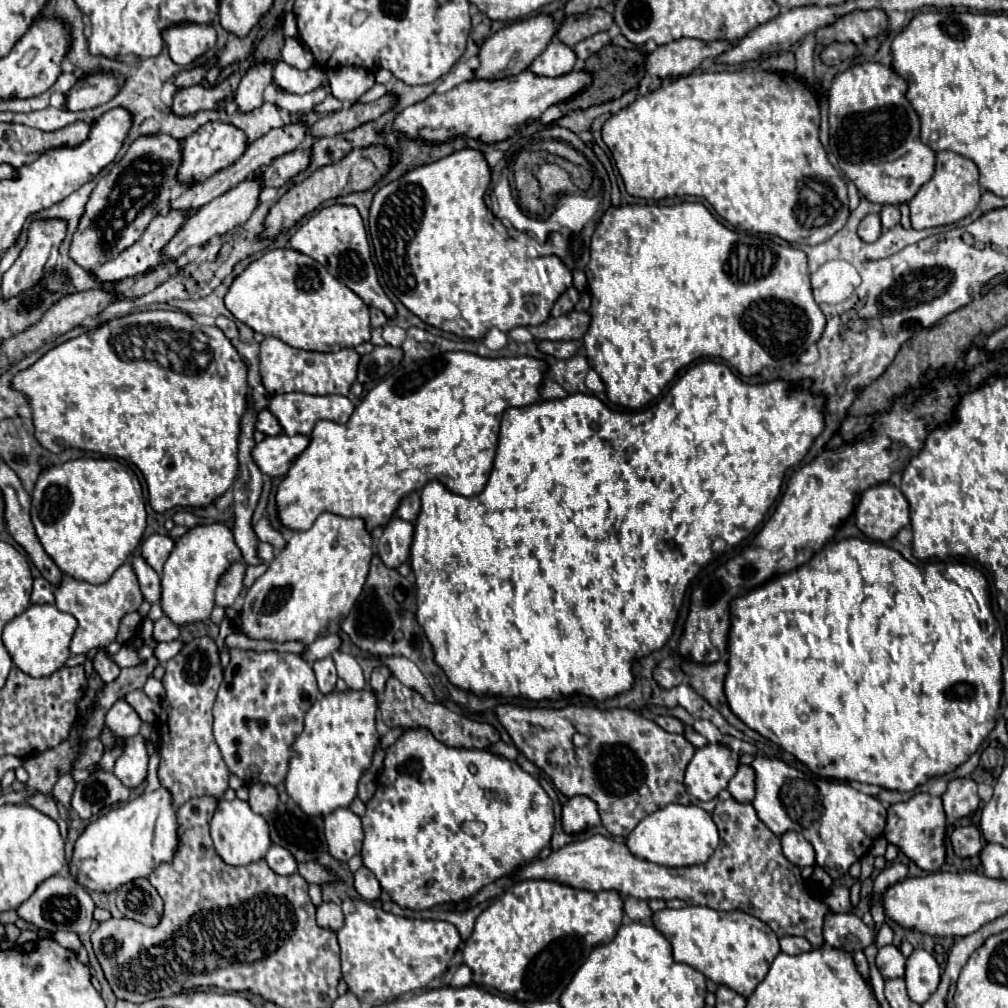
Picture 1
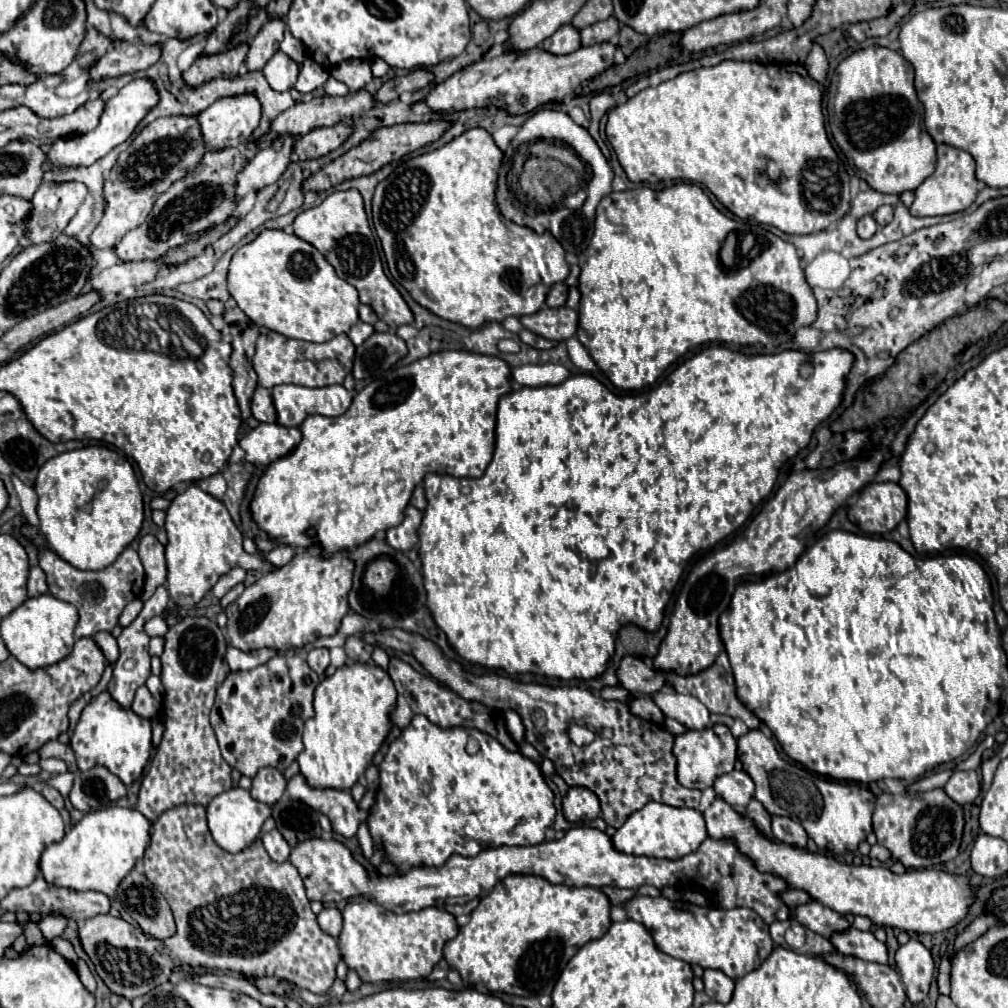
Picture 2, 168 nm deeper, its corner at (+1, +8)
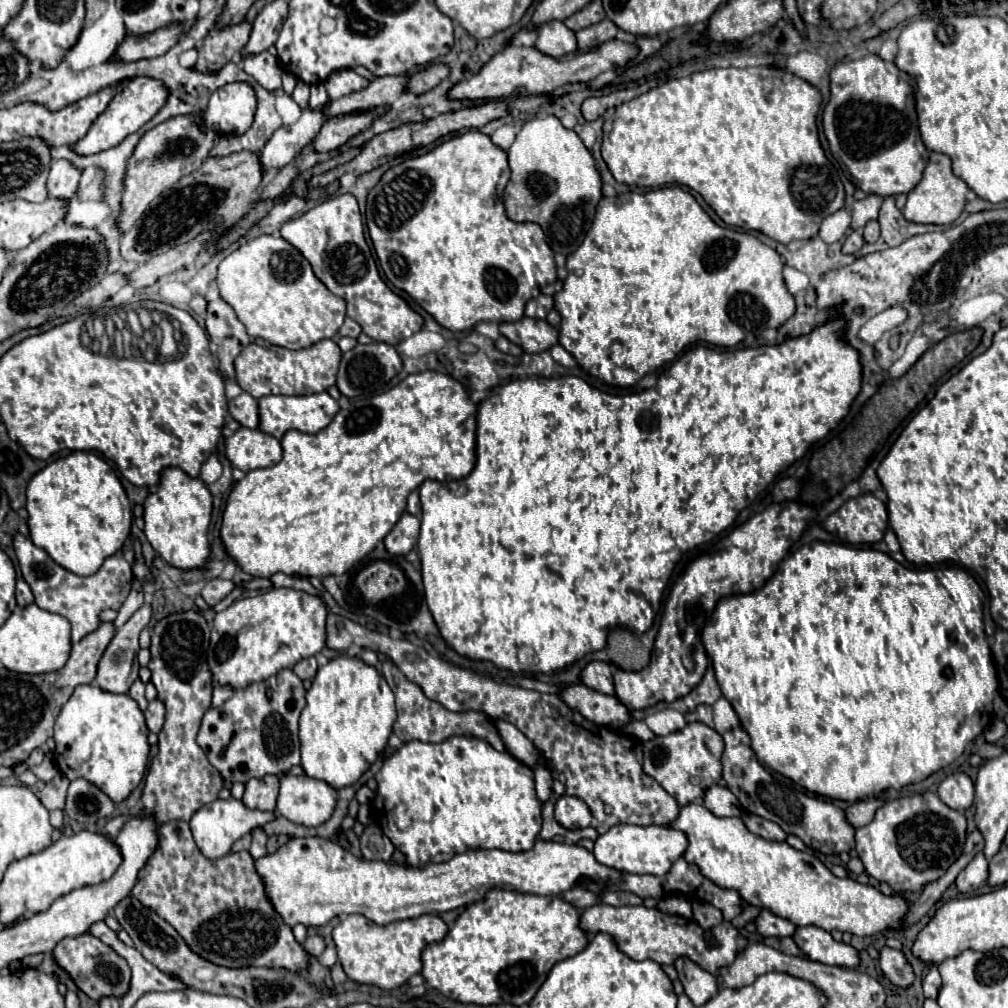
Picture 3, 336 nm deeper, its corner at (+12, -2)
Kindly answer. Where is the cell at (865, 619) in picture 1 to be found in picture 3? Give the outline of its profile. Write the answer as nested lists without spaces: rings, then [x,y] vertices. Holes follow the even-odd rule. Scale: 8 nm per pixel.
[[[813,541],[809,545],[803,545],[799,551],[791,553],[787,559],[783,559],[781,567],[761,589],[747,595],[723,597],[717,603],[701,637],[707,657],[713,663],[719,687],[733,705],[735,713],[739,715],[743,729],[749,733],[751,747],[757,759],[763,765],[793,779],[811,793],[855,803],[873,797],[889,787],[901,789],[909,783],[919,783],[927,779],[931,773],[951,765],[965,751],[967,743],[981,735],[983,729],[991,723],[991,703],[997,693],[997,673],[983,631],[981,597],[983,591],[979,589],[977,581],[962,568],[907,569],[895,559],[891,559],[887,553],[875,551],[873,548],[860,549],[842,543]]]

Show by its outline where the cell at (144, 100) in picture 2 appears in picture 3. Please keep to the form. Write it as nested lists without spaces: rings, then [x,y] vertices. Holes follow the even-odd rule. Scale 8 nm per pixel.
[[[135,77],[131,81],[125,81],[121,91],[115,93],[107,109],[91,125],[89,133],[73,145],[73,151],[77,151],[77,155],[95,155],[111,147],[117,147],[127,135],[135,133],[141,125],[145,125],[165,105],[165,101],[167,101],[167,89],[161,81],[151,77]]]

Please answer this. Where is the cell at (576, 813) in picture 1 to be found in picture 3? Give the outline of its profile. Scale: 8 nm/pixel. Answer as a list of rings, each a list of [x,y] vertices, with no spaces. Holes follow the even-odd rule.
[[[563,795],[555,803],[555,821],[559,825],[563,825],[565,829],[589,827],[591,811],[589,811],[589,807],[581,799]]]

